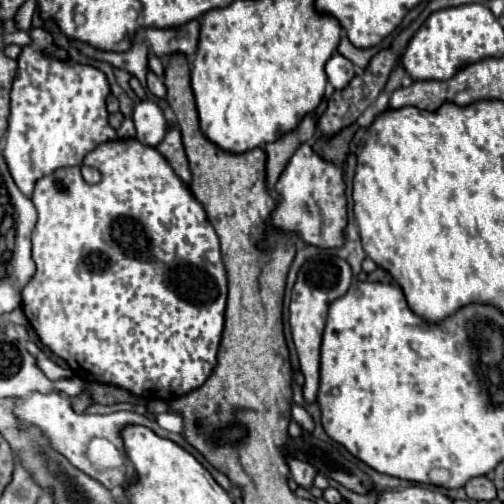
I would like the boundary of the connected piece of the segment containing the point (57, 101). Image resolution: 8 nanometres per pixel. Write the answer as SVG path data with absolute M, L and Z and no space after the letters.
M29 30L33 42L19 56L19 76L11 90L11 116L5 136L3 158L17 188L31 198L35 182L57 168L79 166L95 146L115 140L117 132L107 122L105 98L109 84L101 70L83 66L67 58L65 50L53 46L53 38L45 30Z

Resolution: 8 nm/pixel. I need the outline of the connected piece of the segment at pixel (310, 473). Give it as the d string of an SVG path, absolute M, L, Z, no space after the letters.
M295 458L289 460L289 476L305 490L309 490L313 486L313 478L315 478L315 468L307 462L299 462Z

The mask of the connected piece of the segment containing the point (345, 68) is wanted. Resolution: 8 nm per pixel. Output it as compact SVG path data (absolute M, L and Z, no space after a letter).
M335 52L325 66L325 72L327 72L327 78L329 78L331 86L335 90L343 90L351 82L351 78L355 76L355 66L345 56Z

